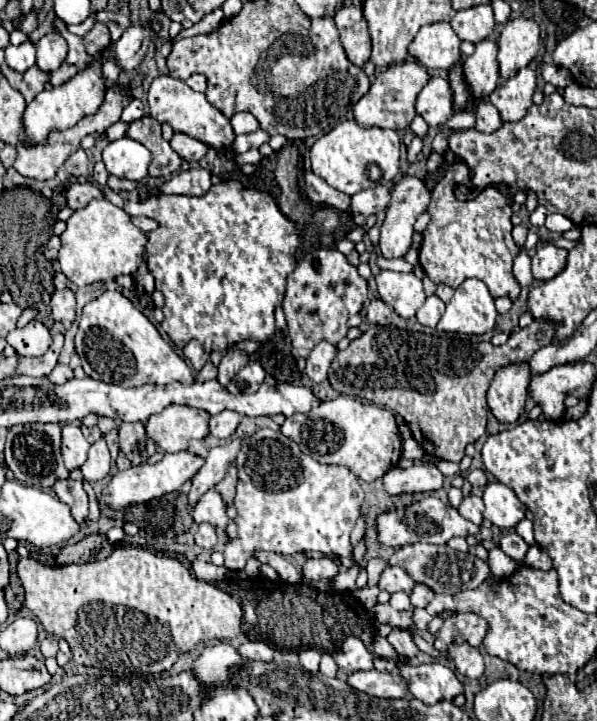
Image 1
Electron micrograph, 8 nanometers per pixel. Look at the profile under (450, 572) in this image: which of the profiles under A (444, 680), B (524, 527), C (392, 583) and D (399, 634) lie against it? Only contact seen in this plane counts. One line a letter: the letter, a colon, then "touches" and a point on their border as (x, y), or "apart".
A: apart
B: apart
C: touches (405, 570)
D: apart

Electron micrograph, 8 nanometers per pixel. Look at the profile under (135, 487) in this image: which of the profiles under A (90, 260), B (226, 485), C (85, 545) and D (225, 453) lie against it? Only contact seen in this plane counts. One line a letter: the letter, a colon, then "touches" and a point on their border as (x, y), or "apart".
A: apart
B: apart
C: apart
D: touches (198, 470)

